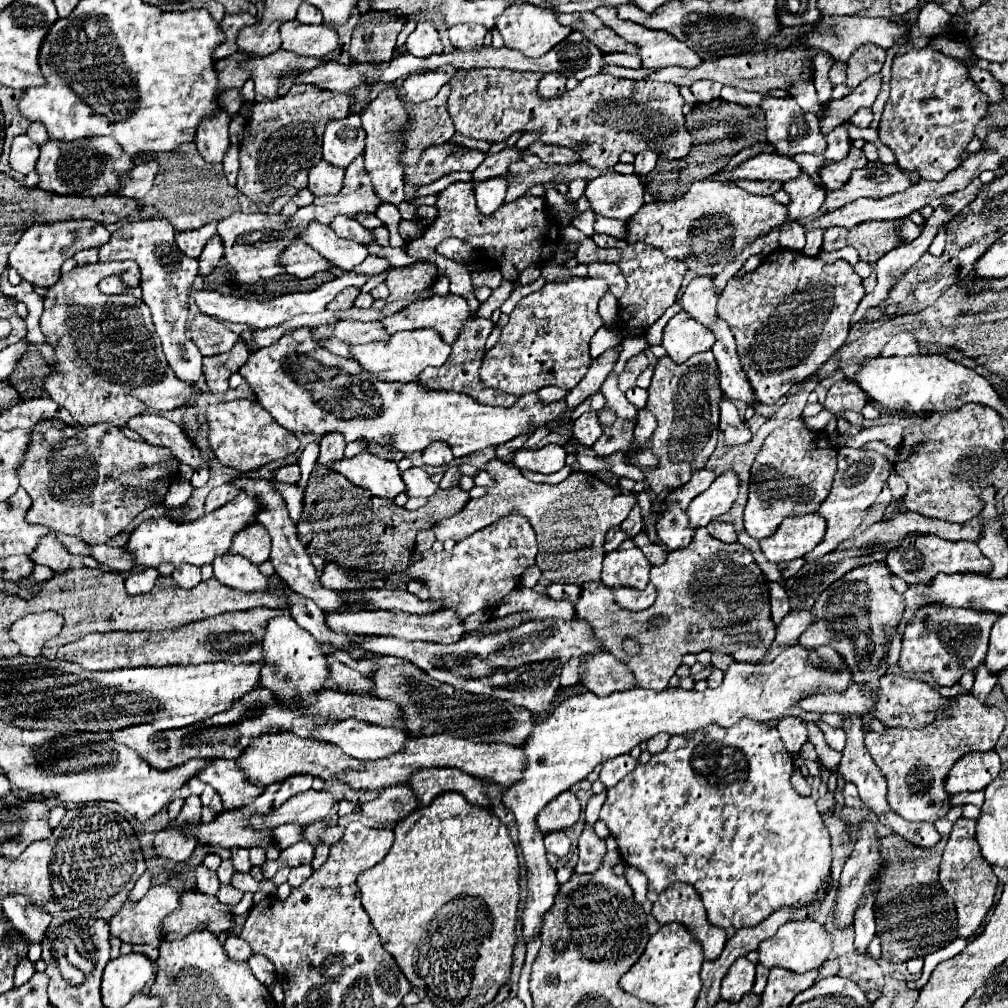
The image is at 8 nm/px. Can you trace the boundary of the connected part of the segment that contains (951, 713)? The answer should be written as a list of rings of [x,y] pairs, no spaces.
[[[963,694],[951,700],[945,716],[937,718],[925,728],[889,728],[883,734],[869,732],[865,744],[879,770],[889,782],[889,806],[905,820],[935,824],[949,812],[951,794],[945,790],[945,778],[953,764],[969,752],[993,750],[1005,728],[1005,714],[995,708],[981,704],[975,696]]]

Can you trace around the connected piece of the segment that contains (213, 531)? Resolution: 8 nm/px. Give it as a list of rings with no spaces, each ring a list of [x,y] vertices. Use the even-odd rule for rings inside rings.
[[[241,490],[237,500],[221,506],[217,512],[201,516],[195,522],[177,524],[171,518],[149,518],[149,520],[145,520],[131,534],[127,550],[135,554],[137,566],[145,566],[145,568],[159,568],[159,564],[163,564],[163,562],[171,562],[173,566],[179,566],[183,562],[189,562],[189,564],[195,564],[195,566],[211,564],[215,560],[215,556],[221,556],[231,548],[235,534],[239,534],[241,530],[251,526],[255,522],[257,512],[261,512],[261,510],[263,510],[263,506],[261,506],[259,498]]]

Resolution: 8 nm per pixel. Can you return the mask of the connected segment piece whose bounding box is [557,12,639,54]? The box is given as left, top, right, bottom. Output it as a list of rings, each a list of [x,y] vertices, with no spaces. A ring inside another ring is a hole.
[[[577,12],[577,14],[557,14],[557,20],[561,26],[569,26],[577,32],[583,32],[583,36],[593,42],[601,52],[625,52],[625,54],[637,54],[639,46],[633,42],[627,42],[619,34],[615,34],[611,28],[607,28],[593,12]]]

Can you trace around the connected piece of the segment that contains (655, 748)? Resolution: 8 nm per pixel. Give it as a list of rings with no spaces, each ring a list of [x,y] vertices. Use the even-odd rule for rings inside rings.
[[[657,734],[657,736],[653,736],[653,740],[647,742],[647,750],[651,754],[657,754],[657,752],[663,752],[667,748],[667,744],[669,744],[669,734]]]

